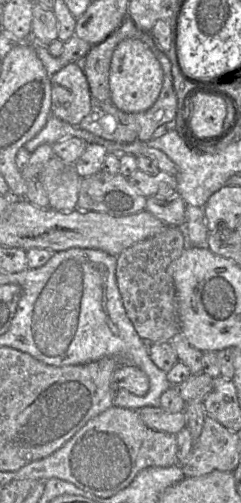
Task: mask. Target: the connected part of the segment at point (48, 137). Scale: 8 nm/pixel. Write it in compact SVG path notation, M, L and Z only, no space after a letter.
M51 115L43 129L34 138L26 142L23 147L32 153L42 144L53 145L58 141L70 137L80 138L87 144L103 145L108 152L110 152L110 145L114 144L113 141L103 139L87 130L81 129L79 126L73 126Z

